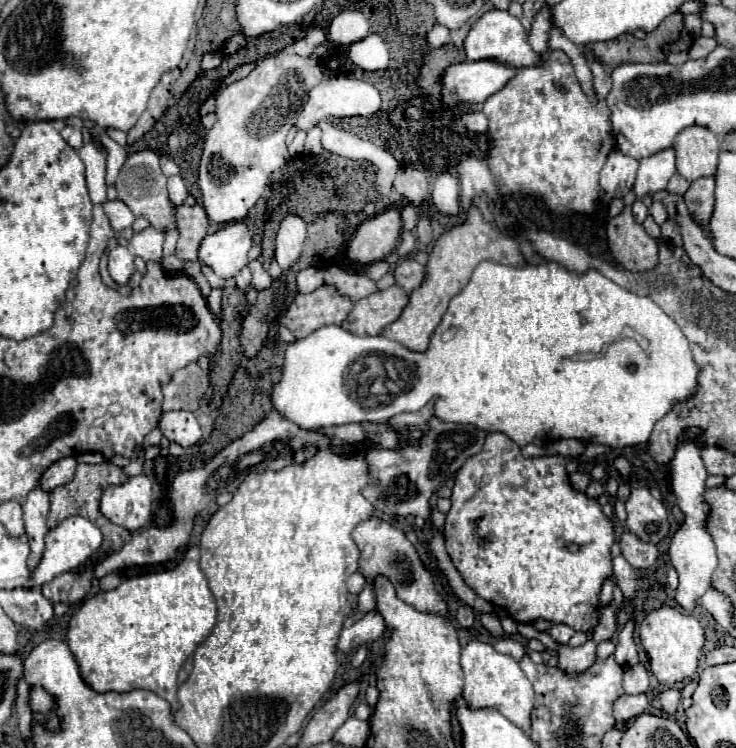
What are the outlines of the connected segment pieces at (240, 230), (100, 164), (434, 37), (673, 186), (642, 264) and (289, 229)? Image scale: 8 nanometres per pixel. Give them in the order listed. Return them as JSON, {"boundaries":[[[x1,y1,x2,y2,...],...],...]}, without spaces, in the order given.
{"boundaries":[[[233,222,207,234,199,244,199,262,209,266,219,278,231,280,249,264,247,252,253,240,243,222]],[[85,142,83,148,79,150,81,160,85,162,85,176,87,176,87,188,93,204,103,204,107,200,107,184,105,184,105,162,107,162,107,152,99,150,97,144]],[[435,24,433,30,427,34,427,46,429,48,441,48,447,42,449,42,449,30,441,24]],[[679,174,672,176,669,180,666,190,683,196,689,188,689,183]],[[625,198,625,208,619,216,611,218,607,224,607,238,609,248,615,260,631,270,631,272,643,272,657,266,657,240,653,240,641,224,633,220,631,214,631,198]],[[289,214,281,222,281,228,277,232,275,260,281,266,281,270,289,270,297,262,303,248,303,240,305,240,305,222,299,216]]]}

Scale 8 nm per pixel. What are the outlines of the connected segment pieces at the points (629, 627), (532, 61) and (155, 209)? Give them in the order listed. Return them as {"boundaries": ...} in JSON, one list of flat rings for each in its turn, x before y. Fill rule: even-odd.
{"boundaries":[[[635,612,629,614,629,622,621,628,619,632,619,640,617,640,617,650,615,650,615,658,619,664,623,666,633,666,639,660,637,654,637,644,633,640,635,634]],[[489,10,485,12,469,30,465,42,463,42,463,48,465,48,465,56,467,60,483,60,483,58,493,58,493,60,499,60,499,62,505,62,509,66,535,66,539,64,543,58,539,54,535,54,527,42,527,32,525,28,521,26,521,22,507,14,505,10]],[[151,150,127,154,127,160,121,166,117,182,115,182,117,192,119,192,119,200,125,202,135,216,147,218,149,224,153,228,157,228,159,232,167,232,169,228,177,226,177,218,175,216,171,218,171,202,167,198,165,182,167,182,167,178,163,176,163,172,159,168,159,156]]]}

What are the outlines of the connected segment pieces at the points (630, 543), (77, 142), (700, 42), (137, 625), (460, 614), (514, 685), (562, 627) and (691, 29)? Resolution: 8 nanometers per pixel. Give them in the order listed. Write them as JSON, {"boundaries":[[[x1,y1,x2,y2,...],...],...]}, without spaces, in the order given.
{"boundaries":[[[623,532,621,534,621,552,625,556,625,560,633,566,633,568,649,568,655,564,659,550,655,544,647,544,641,542,637,536,633,536,631,532]],[[65,126,65,128,61,130,61,136,63,136,65,142,67,142,71,148,75,148,75,150,79,150,81,144,83,144,83,134,81,134,81,130,75,130,75,128,71,128,71,126]],[[697,38,695,42,693,42,693,46,691,46,691,50,689,50,689,58,693,58,693,60,697,60,697,58,705,58,713,48,717,46,717,42,715,42,715,38]],[[191,546,175,568,124,579,115,590,99,592,85,600,71,616,67,644,79,662,83,680,97,692,129,692,145,688,165,698,177,710,177,672,185,658,195,652,197,644,209,636,215,622,215,598,199,568,199,548]],[[461,604,457,608,457,612,455,612,455,618,457,618,457,622,463,628,473,628,473,624,475,624,475,610,471,606,467,606,467,604]],[[473,638,461,652,461,668,465,672,463,698,469,708,497,708,509,722,529,732,535,694,531,682,525,678,515,658,501,654,491,644,483,644]],[[553,624,553,628,549,630,549,634,551,634,553,640,557,640,559,644,567,644,569,638,575,634,575,630,569,628,567,624]],[[685,14,685,28,689,34,693,34,695,38,701,36,701,24,703,24,703,18,699,14]]]}

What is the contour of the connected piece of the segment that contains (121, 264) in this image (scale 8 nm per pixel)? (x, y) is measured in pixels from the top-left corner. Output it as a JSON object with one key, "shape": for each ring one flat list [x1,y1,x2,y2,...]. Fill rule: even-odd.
{"shape":[[115,246,109,252,109,274,117,284,127,284,131,274,135,272,133,256,125,246]]}

